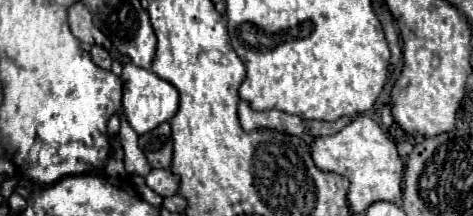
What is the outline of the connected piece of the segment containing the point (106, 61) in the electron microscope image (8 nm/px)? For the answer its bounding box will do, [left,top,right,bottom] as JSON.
[90,46,112,70]

